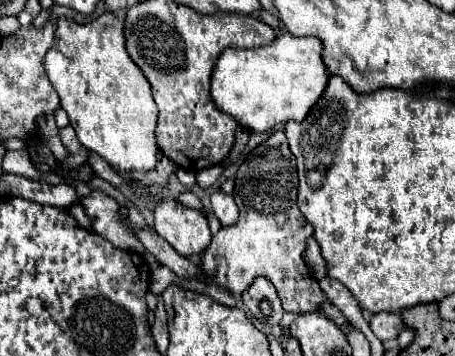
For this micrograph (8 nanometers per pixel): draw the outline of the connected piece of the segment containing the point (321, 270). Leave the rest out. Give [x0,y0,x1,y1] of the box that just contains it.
[306,237,326,281]

